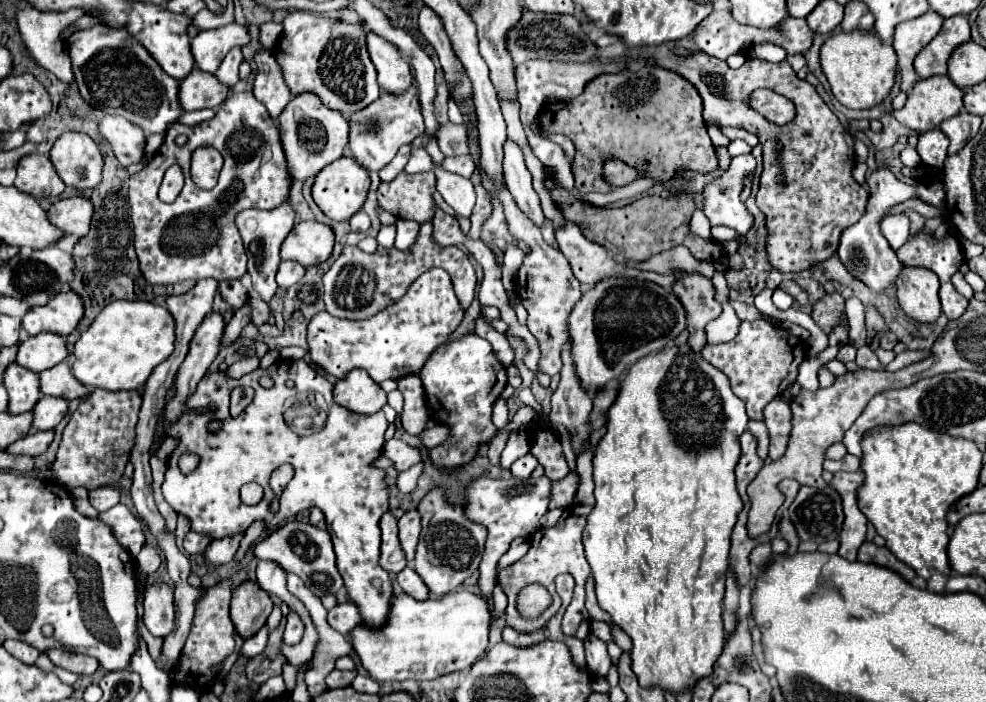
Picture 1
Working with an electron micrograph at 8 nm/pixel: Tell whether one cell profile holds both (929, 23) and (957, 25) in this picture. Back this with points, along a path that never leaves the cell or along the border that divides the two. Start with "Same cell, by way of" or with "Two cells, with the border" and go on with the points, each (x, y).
Two cells, with the border (920, 72), (916, 71), (913, 67), (914, 60), (920, 51), (938, 34), (945, 19)

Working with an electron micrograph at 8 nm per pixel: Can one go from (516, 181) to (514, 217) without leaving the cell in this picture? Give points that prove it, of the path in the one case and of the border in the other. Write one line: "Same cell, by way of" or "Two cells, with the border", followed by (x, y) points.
Two cells, with the border (504, 182), (516, 201), (517, 207), (520, 207), (525, 217), (531, 220), (531, 223), (540, 227)

